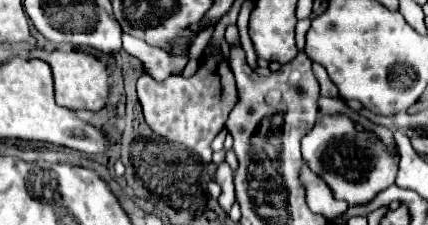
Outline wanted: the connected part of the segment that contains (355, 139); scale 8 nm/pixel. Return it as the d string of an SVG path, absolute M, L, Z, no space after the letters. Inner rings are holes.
M321 115L317 119L317 123L313 125L313 129L301 137L301 155L303 155L303 161L307 163L307 167L331 187L333 197L347 201L349 207L367 205L379 191L383 191L395 183L397 171L399 171L399 151L397 149L395 149L395 153L391 153L379 137L373 143L371 133L357 131L355 125L349 119L341 119L341 115L339 117ZM339 167L357 169L361 179L347 181L339 173Z

